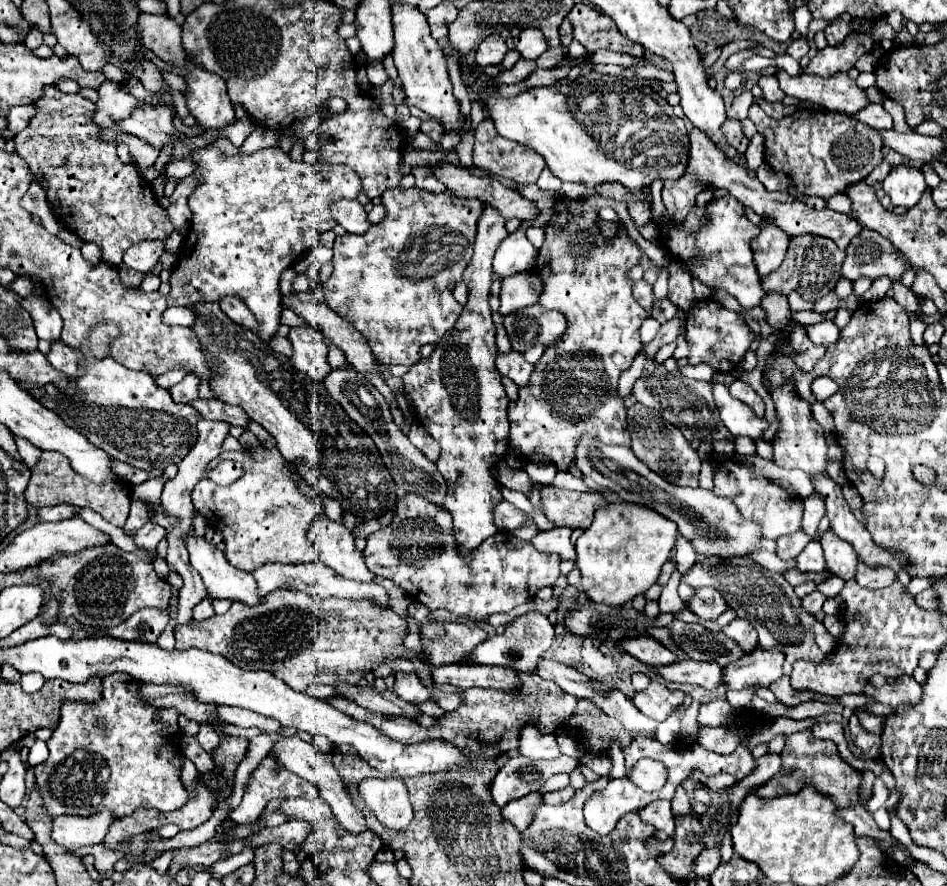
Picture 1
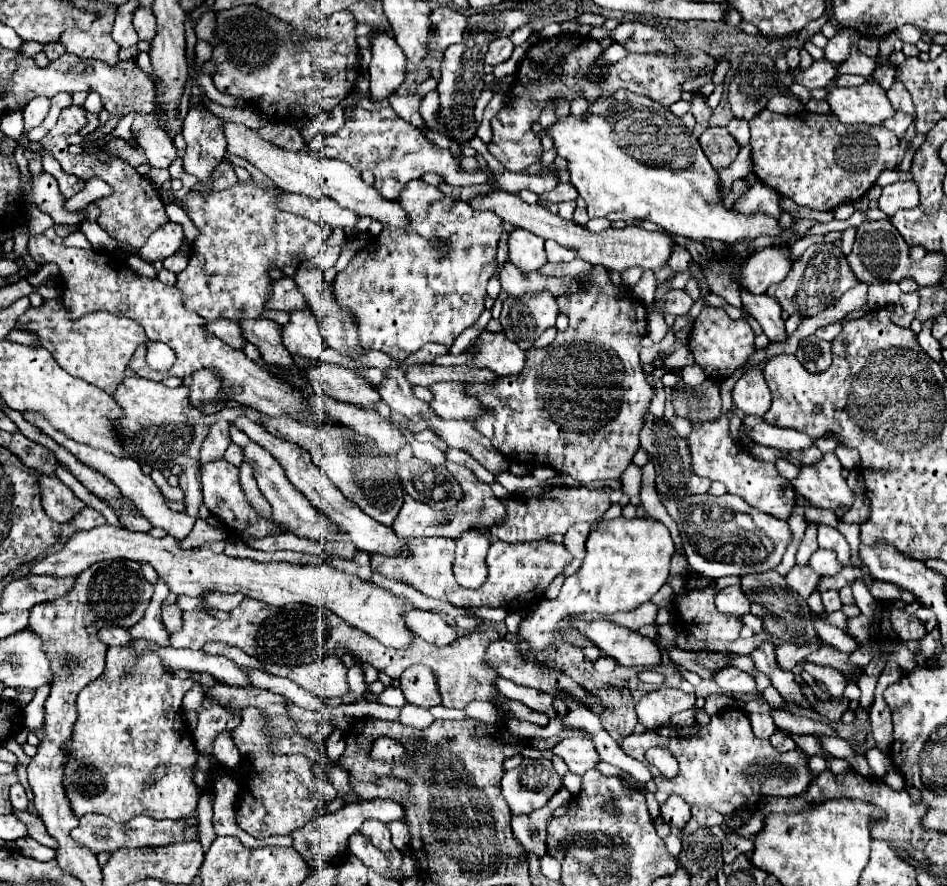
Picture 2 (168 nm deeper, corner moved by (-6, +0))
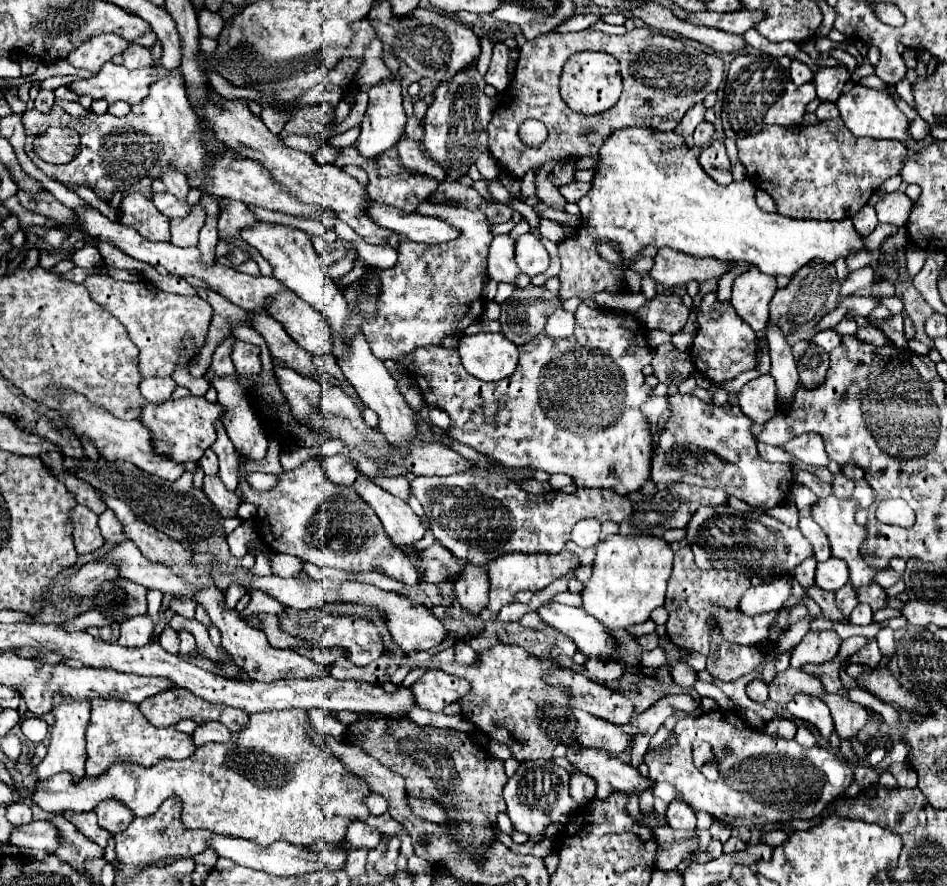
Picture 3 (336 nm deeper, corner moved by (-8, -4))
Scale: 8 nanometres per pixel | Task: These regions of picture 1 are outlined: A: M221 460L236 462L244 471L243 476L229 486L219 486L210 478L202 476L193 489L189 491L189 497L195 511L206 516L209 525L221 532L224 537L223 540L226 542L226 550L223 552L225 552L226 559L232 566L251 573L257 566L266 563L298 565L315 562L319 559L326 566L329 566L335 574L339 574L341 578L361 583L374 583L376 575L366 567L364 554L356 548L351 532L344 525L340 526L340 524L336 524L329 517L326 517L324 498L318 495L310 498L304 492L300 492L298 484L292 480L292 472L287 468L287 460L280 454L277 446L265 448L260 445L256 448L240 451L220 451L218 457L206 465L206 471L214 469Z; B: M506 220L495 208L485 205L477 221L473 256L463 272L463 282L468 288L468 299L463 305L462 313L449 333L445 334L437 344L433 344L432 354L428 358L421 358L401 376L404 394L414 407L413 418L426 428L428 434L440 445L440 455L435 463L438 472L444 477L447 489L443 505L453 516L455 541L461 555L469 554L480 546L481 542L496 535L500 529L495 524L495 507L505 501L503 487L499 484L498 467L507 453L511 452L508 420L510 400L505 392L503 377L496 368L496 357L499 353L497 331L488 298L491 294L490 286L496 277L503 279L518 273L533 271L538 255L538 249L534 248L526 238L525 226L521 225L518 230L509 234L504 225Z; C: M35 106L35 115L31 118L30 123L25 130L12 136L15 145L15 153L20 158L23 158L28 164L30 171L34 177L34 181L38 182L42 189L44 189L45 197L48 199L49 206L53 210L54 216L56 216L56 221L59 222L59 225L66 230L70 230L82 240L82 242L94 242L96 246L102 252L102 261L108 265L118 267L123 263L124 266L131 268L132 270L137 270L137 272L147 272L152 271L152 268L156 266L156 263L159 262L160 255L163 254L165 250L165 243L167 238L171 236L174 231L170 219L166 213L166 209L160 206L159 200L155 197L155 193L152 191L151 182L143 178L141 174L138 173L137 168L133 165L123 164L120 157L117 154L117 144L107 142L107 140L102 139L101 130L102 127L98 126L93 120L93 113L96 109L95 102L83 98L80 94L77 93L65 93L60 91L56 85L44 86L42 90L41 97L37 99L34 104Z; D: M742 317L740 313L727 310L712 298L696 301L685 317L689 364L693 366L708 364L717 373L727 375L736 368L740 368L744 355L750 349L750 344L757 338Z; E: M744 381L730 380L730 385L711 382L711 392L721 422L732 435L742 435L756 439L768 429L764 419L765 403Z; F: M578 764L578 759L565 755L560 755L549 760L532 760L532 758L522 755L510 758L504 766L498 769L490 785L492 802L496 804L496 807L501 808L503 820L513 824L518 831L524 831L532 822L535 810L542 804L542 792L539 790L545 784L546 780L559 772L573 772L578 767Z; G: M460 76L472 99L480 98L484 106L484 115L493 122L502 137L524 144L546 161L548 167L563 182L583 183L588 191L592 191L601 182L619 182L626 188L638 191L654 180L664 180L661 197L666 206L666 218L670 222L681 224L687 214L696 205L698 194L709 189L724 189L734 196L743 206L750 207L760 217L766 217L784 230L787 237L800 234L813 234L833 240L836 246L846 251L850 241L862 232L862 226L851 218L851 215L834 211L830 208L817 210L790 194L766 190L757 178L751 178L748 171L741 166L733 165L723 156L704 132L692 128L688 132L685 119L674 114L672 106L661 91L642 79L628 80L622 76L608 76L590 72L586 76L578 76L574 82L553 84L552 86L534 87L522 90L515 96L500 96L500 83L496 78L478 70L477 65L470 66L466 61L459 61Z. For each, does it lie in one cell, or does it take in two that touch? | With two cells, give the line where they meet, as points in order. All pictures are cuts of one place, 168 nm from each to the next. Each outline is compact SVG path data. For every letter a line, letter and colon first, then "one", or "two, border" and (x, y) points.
A: two, border (325, 517), (319, 516), (307, 530), (307, 537), (316, 548), (319, 558)
B: two, border (508, 232), (493, 253), (492, 271), (495, 277)
C: two, border (164, 243), (160, 240), (146, 240), (130, 245), (122, 254), (123, 262)
D: one
E: two, border (729, 387), (728, 390), (734, 397), (742, 401), (758, 417), (763, 418)
F: two, border (538, 791), (534, 790), (521, 797), (511, 799), (501, 808)
G: two, border (689, 132), (688, 155), (683, 172), (676, 178), (664, 180)

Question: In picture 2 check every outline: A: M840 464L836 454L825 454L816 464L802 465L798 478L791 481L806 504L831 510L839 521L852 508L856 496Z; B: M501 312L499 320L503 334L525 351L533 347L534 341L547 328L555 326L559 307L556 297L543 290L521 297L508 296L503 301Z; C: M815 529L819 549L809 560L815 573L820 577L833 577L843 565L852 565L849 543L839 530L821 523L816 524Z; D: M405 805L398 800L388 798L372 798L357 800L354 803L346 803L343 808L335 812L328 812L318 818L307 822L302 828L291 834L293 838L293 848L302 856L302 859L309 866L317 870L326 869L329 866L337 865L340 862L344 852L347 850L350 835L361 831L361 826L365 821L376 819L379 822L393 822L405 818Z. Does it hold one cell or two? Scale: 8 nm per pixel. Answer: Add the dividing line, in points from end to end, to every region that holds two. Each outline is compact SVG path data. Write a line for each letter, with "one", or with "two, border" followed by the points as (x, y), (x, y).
A: one
B: one
C: two, border (819, 549), (831, 549), (843, 564)
D: one

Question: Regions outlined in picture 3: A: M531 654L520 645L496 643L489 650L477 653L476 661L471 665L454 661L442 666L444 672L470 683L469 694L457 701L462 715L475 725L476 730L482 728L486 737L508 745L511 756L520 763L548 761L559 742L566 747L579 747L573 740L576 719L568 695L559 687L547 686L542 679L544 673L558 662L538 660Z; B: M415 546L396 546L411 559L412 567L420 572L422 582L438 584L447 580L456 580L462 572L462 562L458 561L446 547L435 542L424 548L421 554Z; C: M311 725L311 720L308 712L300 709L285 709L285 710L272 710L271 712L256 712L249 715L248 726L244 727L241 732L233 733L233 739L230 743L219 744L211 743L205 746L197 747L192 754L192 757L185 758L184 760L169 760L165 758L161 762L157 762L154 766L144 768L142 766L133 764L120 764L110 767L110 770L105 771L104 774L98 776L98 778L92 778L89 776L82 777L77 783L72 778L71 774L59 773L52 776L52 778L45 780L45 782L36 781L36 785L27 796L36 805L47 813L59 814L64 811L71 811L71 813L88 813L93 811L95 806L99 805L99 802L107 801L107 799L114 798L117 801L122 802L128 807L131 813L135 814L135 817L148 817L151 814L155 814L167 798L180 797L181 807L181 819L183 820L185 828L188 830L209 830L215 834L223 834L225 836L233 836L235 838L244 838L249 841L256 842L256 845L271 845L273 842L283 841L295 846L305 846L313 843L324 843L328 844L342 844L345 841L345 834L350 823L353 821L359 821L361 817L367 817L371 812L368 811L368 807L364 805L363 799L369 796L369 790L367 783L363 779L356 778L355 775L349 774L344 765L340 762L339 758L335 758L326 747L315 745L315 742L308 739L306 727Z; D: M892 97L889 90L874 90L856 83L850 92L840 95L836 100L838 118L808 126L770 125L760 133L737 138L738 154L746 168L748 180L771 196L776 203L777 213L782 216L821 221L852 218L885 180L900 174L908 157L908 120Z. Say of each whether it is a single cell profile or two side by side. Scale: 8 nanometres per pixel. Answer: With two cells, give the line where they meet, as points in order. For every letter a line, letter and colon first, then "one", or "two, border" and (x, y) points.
A: one
B: one
C: one
D: two, border (839, 116), (847, 129), (856, 136), (894, 138), (905, 144)

